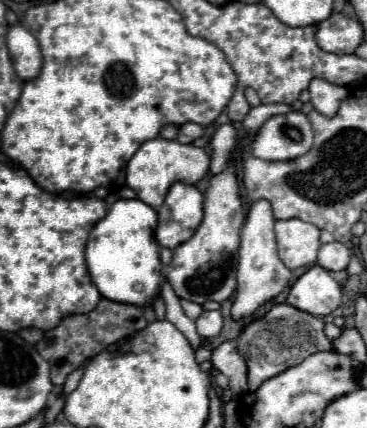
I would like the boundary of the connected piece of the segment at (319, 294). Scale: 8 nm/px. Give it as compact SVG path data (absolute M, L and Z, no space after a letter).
M313 265L291 285L287 303L305 313L325 317L341 305L341 285L327 269Z

